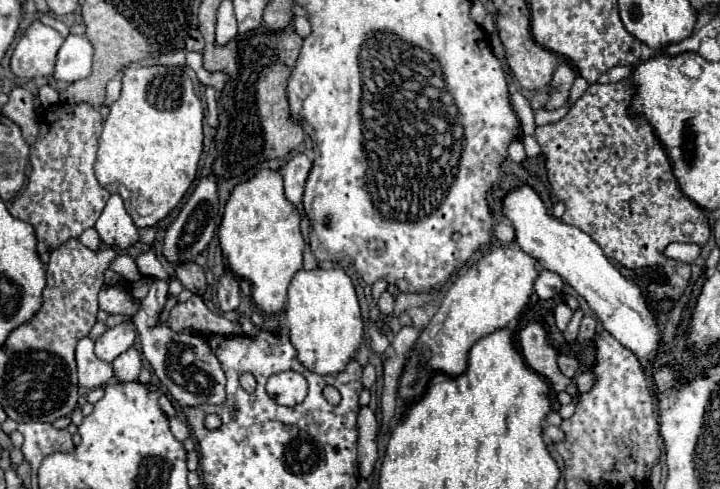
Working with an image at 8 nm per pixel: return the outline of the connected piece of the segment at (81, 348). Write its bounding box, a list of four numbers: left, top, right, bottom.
[76,338,114,388]

